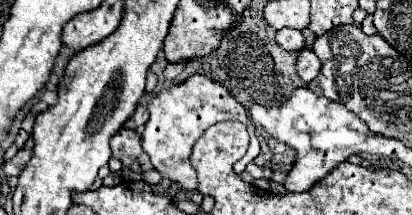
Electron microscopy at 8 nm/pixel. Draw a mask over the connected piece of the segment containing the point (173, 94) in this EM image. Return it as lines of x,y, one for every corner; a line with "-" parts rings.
194,74
182,84
164,88
160,94
156,94
148,102
148,112
150,112
150,118
142,134
142,148
150,156
152,166
162,174
162,178
168,178
170,182
178,184
182,190
188,190
188,192
196,190
196,172
190,164
190,152
194,142
202,136
202,132
216,122
238,120
246,124
246,128
250,130
250,148
244,154
244,158
236,162
236,174
242,174
248,162
252,162
260,154
260,144
258,144
258,138
254,136
254,126
248,116
248,110
226,90
224,84
212,82
202,74

